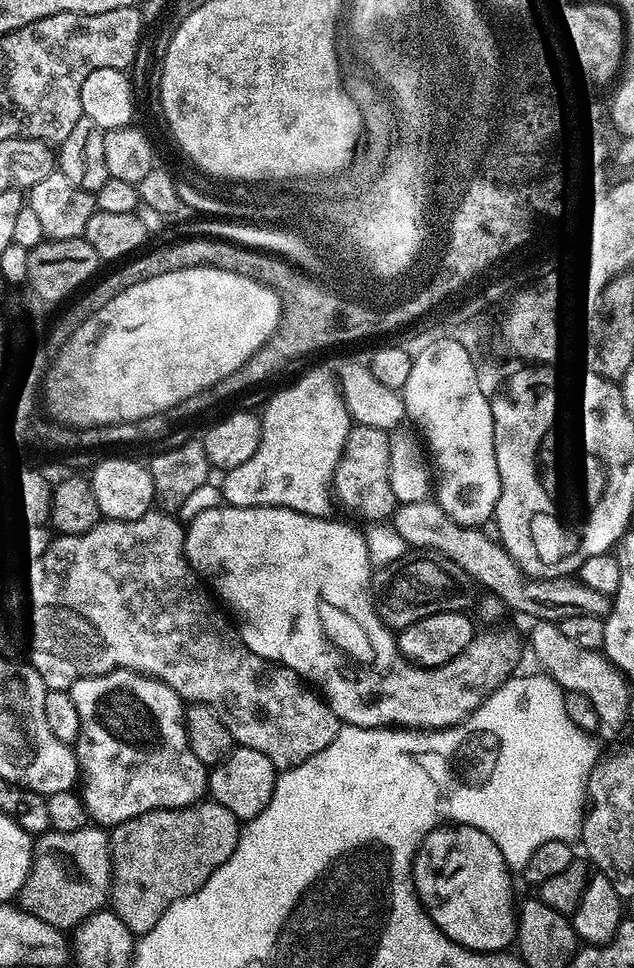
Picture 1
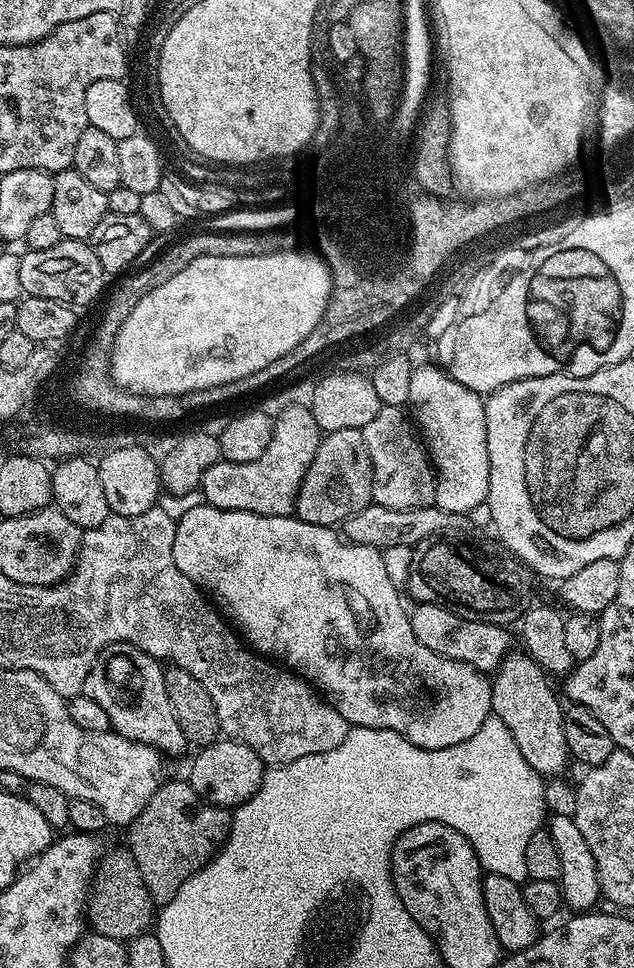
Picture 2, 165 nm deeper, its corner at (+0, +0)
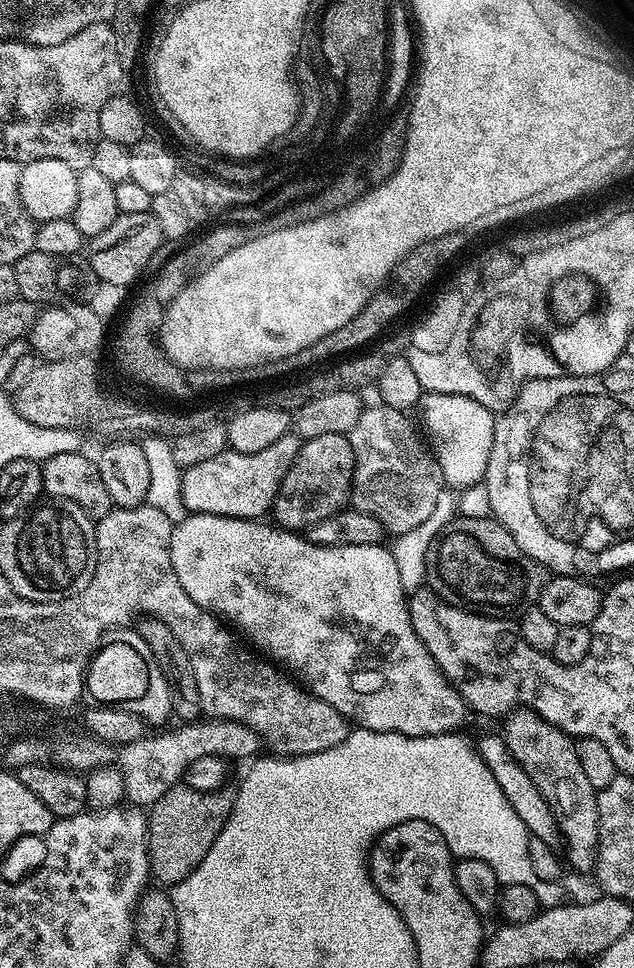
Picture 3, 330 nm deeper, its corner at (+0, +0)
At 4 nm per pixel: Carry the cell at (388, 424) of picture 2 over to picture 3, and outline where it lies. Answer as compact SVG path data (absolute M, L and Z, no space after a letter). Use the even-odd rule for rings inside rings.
M382 403L375 407L365 407L358 424L347 434L356 463L350 504L355 511L378 518L385 533L399 534L422 526L430 518L446 485L435 455L420 441L409 417Z

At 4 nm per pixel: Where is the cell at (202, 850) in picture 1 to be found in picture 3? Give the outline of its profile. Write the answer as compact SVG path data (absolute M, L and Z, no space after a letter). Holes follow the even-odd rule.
M181 782L150 805L147 813L148 867L151 879L157 885L171 886L182 882L199 866L210 846L214 846L214 838L222 834L222 826L226 826L235 800L235 787L225 786L218 792L199 792Z

